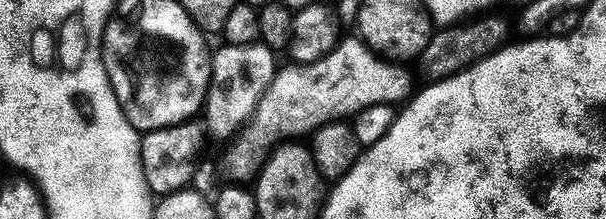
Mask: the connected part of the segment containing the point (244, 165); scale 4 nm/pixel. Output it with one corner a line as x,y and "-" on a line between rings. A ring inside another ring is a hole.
359,36
346,37
337,40
335,47
322,59
305,65
288,63
285,69
277,68
273,72
270,87
262,95
258,107
252,112
251,119
231,138
232,146
224,153
224,173
228,176
229,182
251,182
259,174
260,168
264,166
264,161
267,160
270,151
276,149
281,143
307,138
328,122
351,119
358,111
371,105
386,105
400,100
403,102
413,92
412,77
404,70
407,68
403,64
385,59
379,53
372,52

